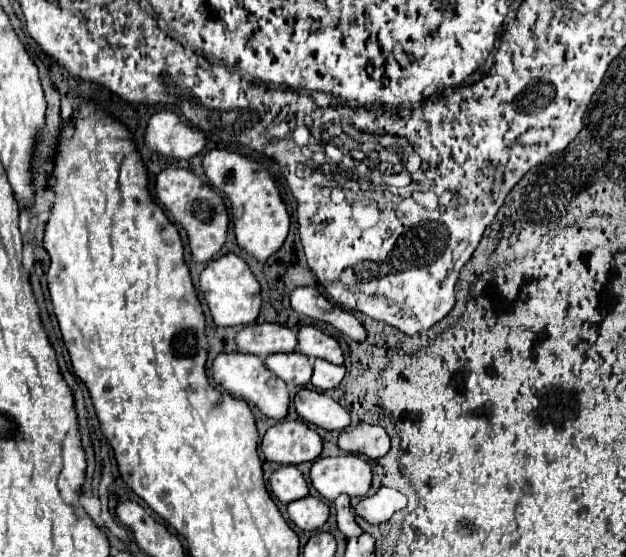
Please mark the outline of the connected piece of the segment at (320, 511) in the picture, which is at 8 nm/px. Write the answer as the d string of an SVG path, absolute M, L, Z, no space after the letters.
M312 495L288 503L286 509L288 509L288 517L296 523L296 527L300 527L304 531L314 531L314 529L322 527L330 513L326 501L316 499Z

